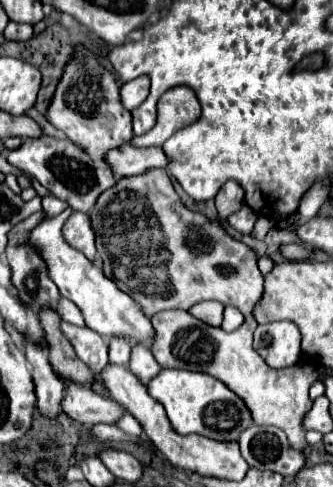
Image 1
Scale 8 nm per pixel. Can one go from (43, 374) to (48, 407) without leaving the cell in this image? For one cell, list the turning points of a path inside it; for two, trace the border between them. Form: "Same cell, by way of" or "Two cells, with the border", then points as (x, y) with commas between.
Same cell, by way of (55, 396), (50, 407)

